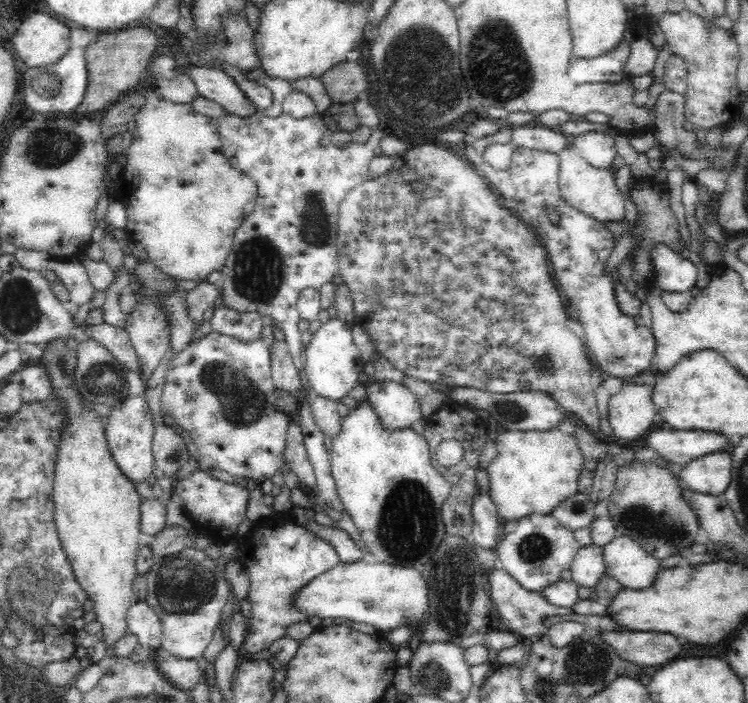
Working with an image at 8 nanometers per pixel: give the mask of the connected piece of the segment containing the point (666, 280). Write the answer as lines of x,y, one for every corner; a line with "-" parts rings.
656,244
650,250
654,261
655,284
663,291
686,292
696,286
699,274
686,254
678,254
665,244

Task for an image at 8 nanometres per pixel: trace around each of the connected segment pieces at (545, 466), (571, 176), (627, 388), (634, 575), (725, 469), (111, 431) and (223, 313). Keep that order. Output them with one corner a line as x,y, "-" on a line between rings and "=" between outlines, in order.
556,426
544,431
498,431
498,455
489,462
486,470
489,493
497,506
502,529
510,529
514,525
513,521
516,523
532,513
551,514
562,500
577,492
585,458
576,437
574,434
562,434
=
568,144
558,152
560,159
558,184
564,200
598,222
622,222
624,219
624,195
616,187
616,179
609,169
594,168
580,153
=
624,384
621,390
608,401
608,420
614,431
614,436
624,440
636,440
656,427
654,415
657,413
652,396
652,385
=
616,535
612,542
602,546
605,574
623,588
644,590
661,570
660,561
650,555
629,536
=
726,451
710,452
679,467
678,475
684,486
696,492
724,495
732,480
732,457
=
145,395
127,396
117,407
112,407
110,415
105,419
105,432
108,449
118,463
120,470
132,483
144,481
154,469
153,458
153,415
148,407
=
220,306
212,316
212,329
220,334
234,336
242,341
261,339
264,327
263,317
255,311
237,312
226,306

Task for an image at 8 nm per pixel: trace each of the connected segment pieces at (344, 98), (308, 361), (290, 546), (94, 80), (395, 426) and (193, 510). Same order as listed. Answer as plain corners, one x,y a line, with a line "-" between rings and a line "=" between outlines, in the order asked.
347,60
330,67
320,79
331,101
338,104
354,103
358,93
368,88
368,80
362,66
=
330,318
313,334
311,342
305,346
302,354
306,387
310,387
315,396
323,396
338,402
358,384
359,374
366,364
360,356
353,341
352,327
342,322
340,318
=
292,522
282,526
252,526
238,556
250,579
248,600
251,604
249,629
244,638
244,652
254,654
266,650
275,640
286,636
286,628
294,622
308,621
306,611
294,607
294,596
316,576
324,574
339,563
332,544
=
137,23
130,30
116,30
116,32
104,32
98,36
96,42
88,44
86,50
86,69
88,69
88,86
82,104
76,108
78,114
88,114
106,108
112,100
116,100
120,94
124,95
128,90
136,88
144,79
140,74
150,64
150,58
155,56
157,38
150,27
144,28
144,23
=
369,383
367,390
366,401
388,430
404,430
424,418
418,398
402,383
=
197,468
182,480
174,483
175,493
182,498
188,516
199,524
212,528
226,540
238,532
238,526
246,520
246,506
250,491
236,484
229,484
208,475
206,470

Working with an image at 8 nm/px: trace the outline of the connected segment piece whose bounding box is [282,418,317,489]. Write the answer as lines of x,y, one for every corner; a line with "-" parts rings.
290,418
286,431
286,448
282,452
283,462
286,462
298,476
302,488
313,489
317,485
317,480
303,439
300,425

